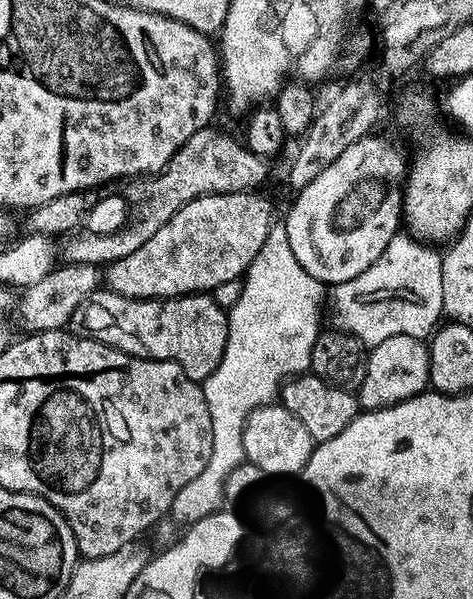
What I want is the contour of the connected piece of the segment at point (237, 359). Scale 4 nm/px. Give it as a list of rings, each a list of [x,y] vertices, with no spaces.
[[[285,223],[271,224],[268,238],[264,238],[264,246],[260,246],[260,254],[256,254],[256,258],[252,258],[252,262],[246,268],[240,298],[228,309],[228,342],[224,346],[220,366],[216,366],[216,370],[212,370],[212,374],[208,374],[208,378],[201,381],[204,402],[208,402],[208,414],[212,414],[212,458],[208,458],[208,466],[204,466],[202,473],[197,478],[192,478],[192,482],[188,482],[188,486],[184,486],[180,494],[172,498],[169,519],[174,519],[176,523],[182,524],[181,526],[189,526],[219,511],[221,504],[218,503],[223,503],[224,500],[222,491],[226,475],[246,460],[242,431],[248,414],[252,414],[252,410],[264,407],[265,404],[275,403],[282,385],[290,377],[310,372],[312,346],[324,328],[322,292],[322,283],[312,278],[312,274],[308,274],[308,270],[304,270],[300,262],[296,262],[296,254],[292,254],[292,246],[288,243]]]

